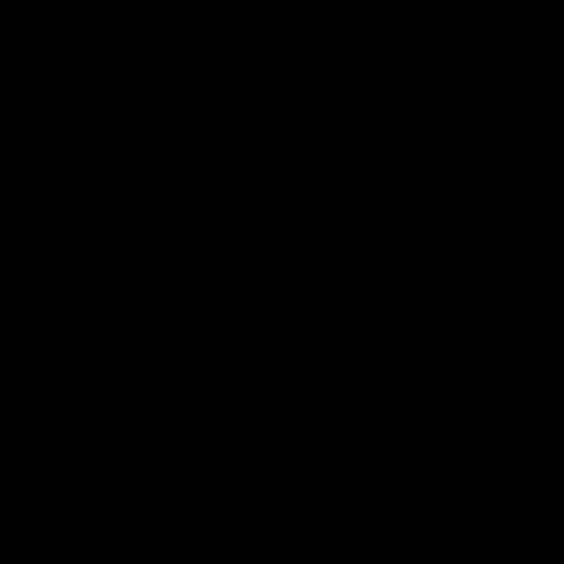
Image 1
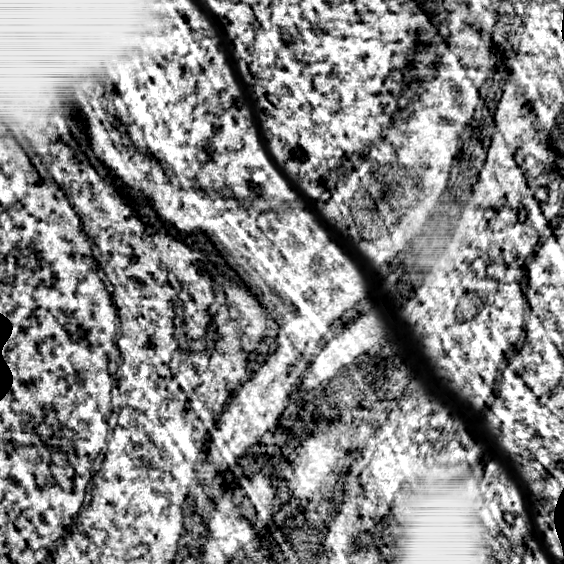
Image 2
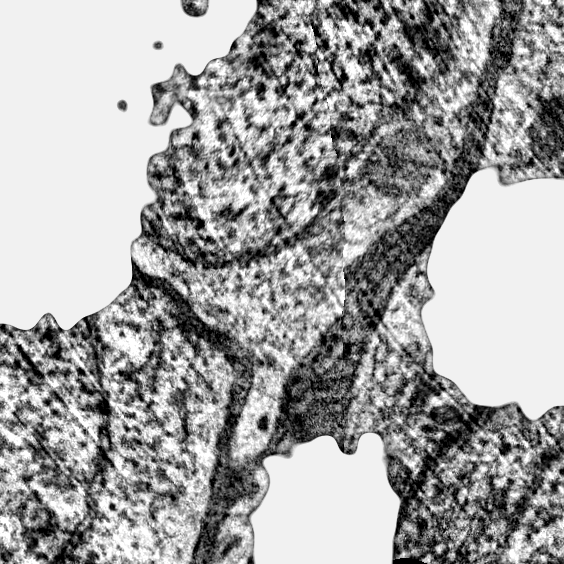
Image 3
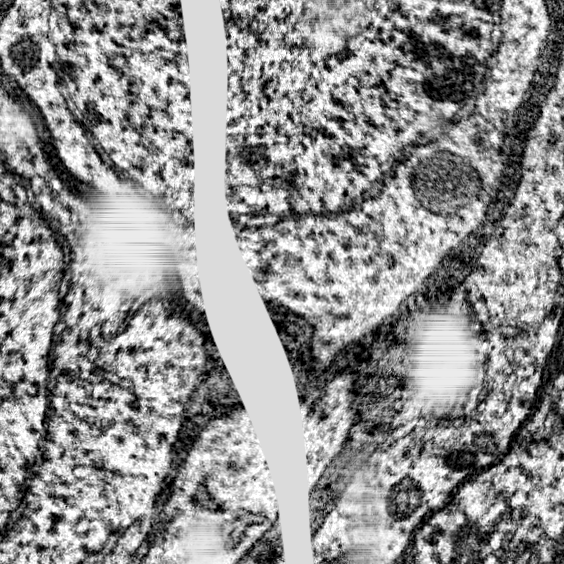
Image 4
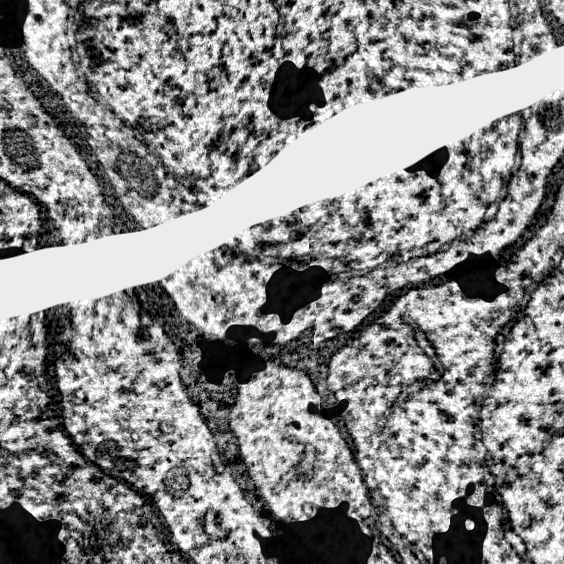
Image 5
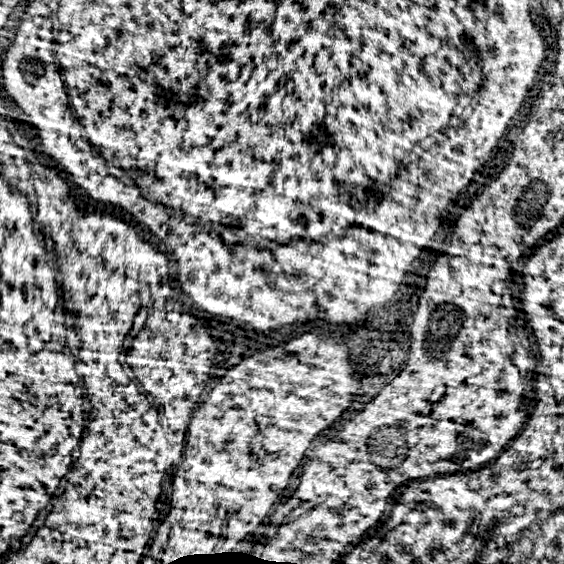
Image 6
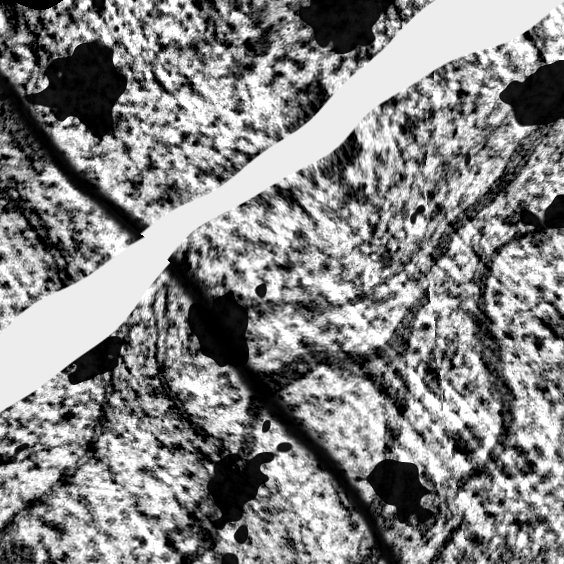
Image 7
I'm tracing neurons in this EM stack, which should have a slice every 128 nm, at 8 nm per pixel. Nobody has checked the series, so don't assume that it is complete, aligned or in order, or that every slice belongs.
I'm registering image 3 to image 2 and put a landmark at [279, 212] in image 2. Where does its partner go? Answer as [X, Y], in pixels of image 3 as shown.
[253, 253]

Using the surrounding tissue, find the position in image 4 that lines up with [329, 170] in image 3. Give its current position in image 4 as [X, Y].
[348, 144]

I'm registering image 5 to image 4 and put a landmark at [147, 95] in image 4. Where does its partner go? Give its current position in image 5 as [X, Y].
[405, 76]

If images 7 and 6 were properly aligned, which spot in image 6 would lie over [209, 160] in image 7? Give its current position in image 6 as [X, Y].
[240, 140]

